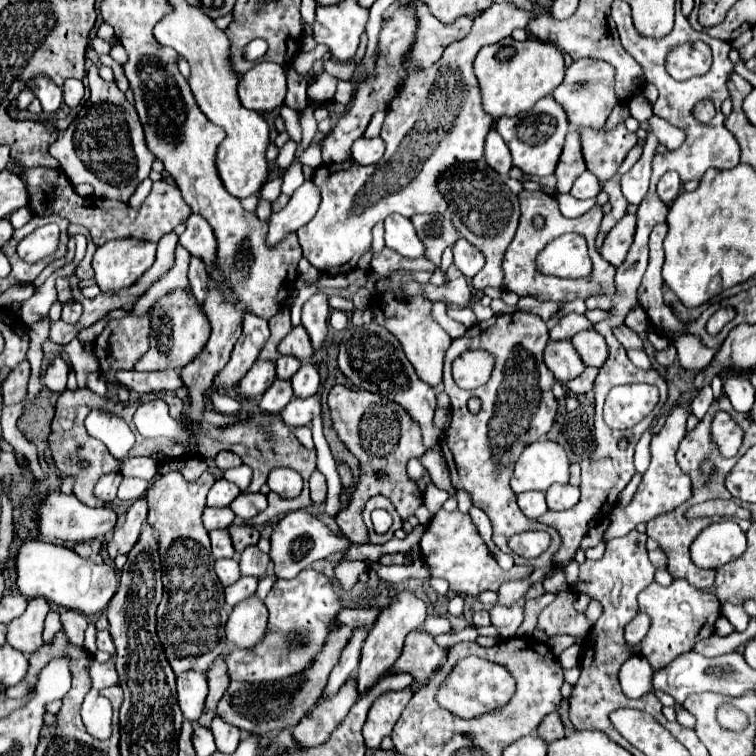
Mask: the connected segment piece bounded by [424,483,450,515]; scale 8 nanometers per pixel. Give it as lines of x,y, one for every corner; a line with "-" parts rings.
430,483
428,489
424,491
424,505
426,505
426,509
434,515
434,513
438,513
438,511
442,509
442,503
444,503
448,497
450,497
450,495
448,495
446,491
442,491
442,489
438,489
434,483

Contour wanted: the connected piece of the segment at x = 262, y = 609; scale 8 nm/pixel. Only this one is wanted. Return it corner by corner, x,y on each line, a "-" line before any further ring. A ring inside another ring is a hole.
252,595
250,599
238,603
228,617
226,623
226,637
240,649
254,647
262,641
268,625
268,609
266,605

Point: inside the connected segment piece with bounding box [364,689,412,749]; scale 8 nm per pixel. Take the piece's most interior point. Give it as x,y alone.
386,710

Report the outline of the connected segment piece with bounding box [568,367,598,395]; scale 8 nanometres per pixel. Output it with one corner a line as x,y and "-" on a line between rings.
586,367
586,371
584,371
580,377
572,379
572,381
568,383
568,389
570,389
572,393
576,393
576,395
588,393
588,391
592,391
592,385
594,385
596,375
598,375
598,369
594,369
594,367

